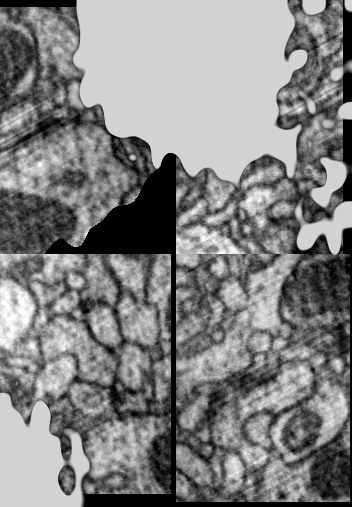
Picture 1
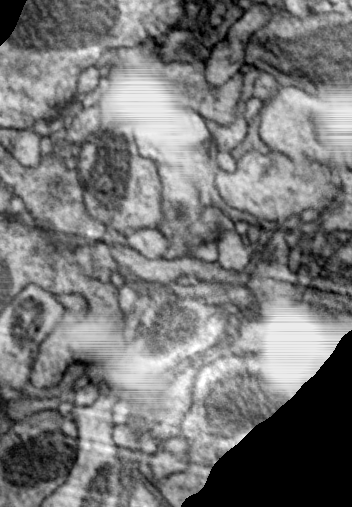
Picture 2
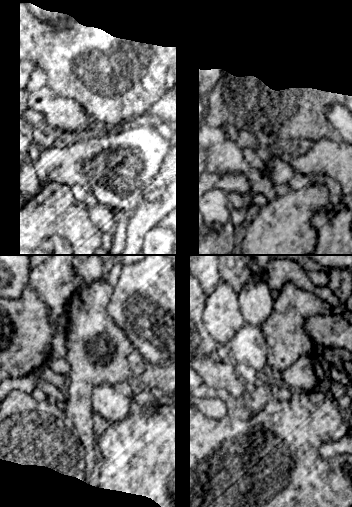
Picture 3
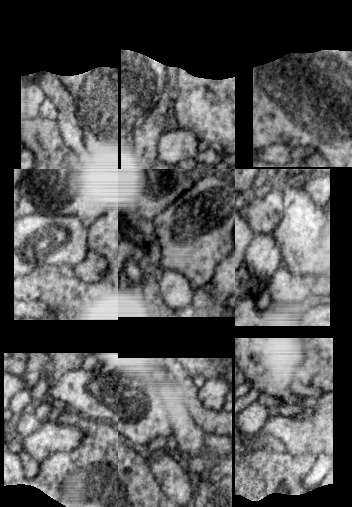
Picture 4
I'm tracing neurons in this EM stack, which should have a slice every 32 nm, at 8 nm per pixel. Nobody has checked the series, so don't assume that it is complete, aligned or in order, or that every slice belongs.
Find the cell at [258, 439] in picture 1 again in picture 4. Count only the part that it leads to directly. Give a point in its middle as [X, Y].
[91, 268]

